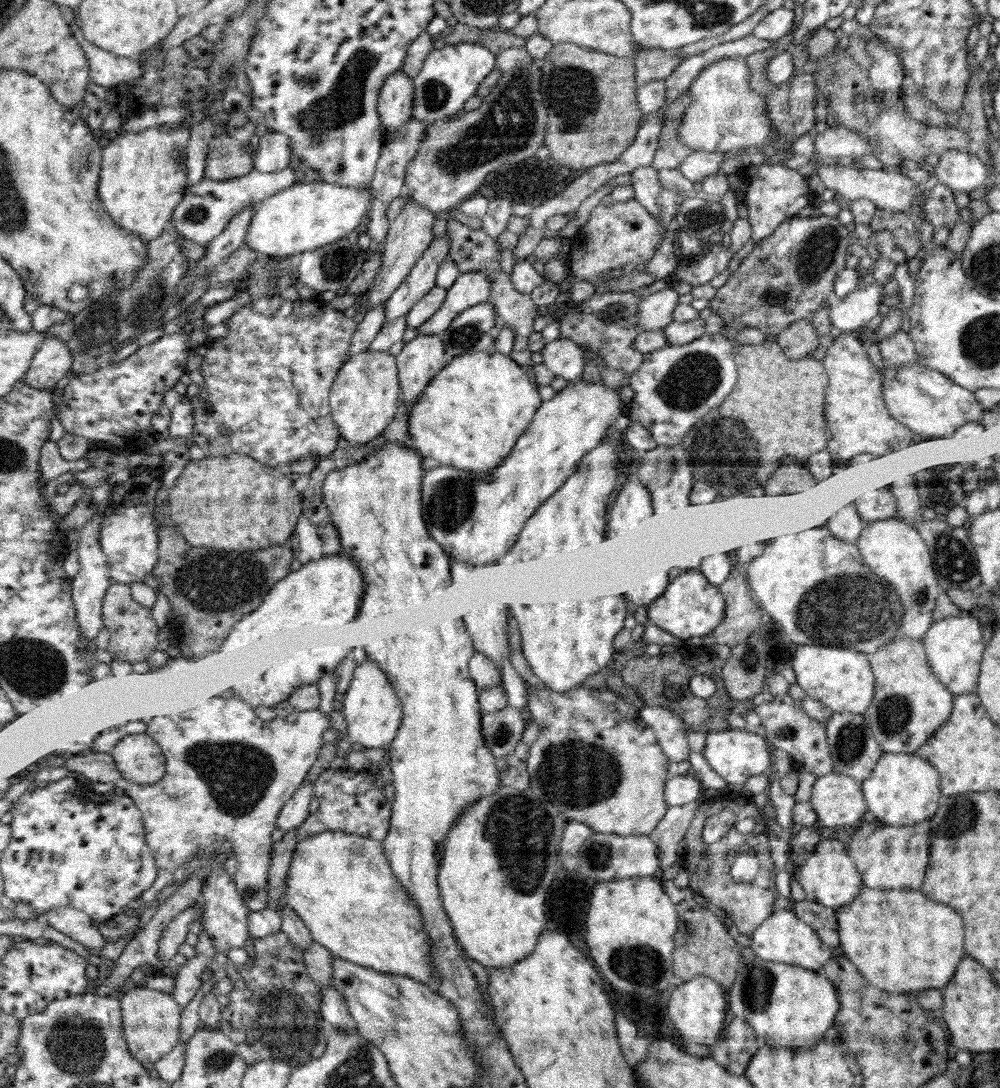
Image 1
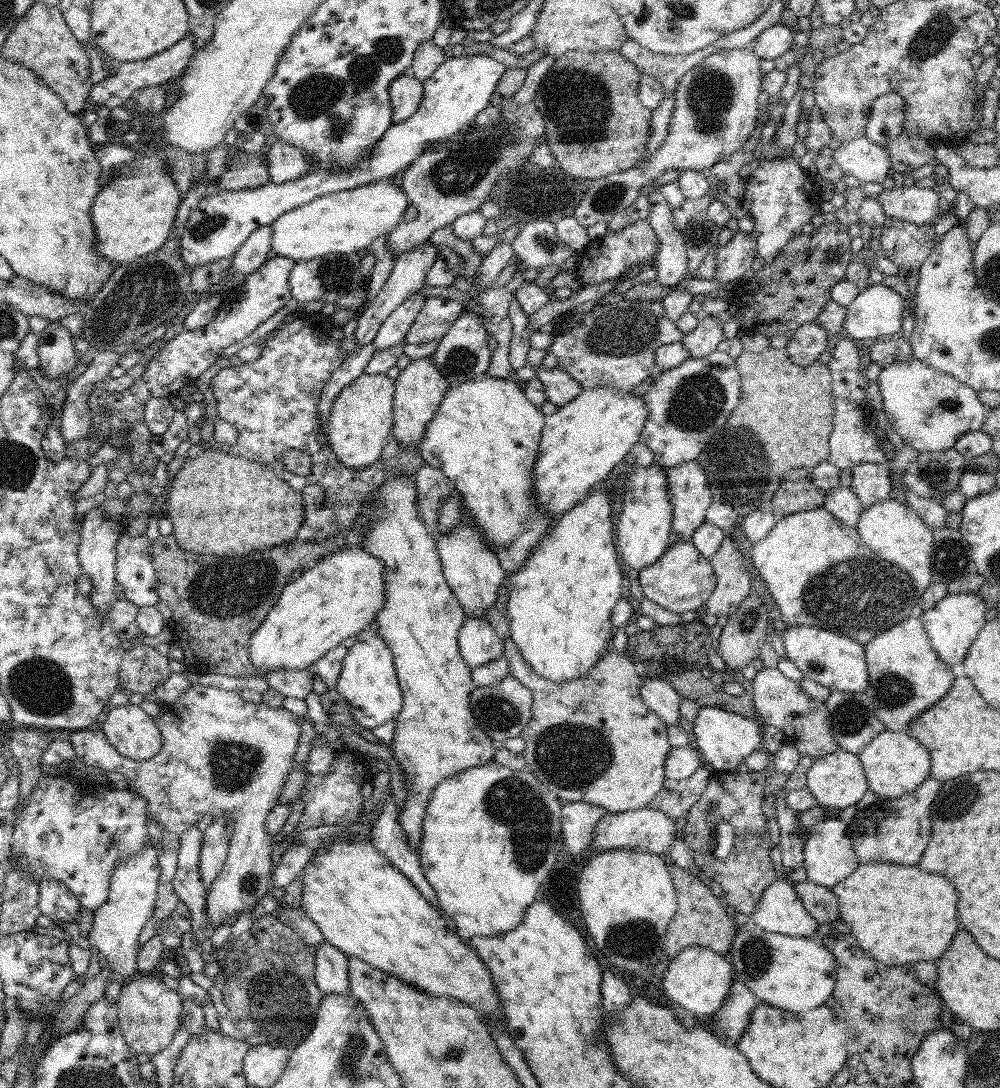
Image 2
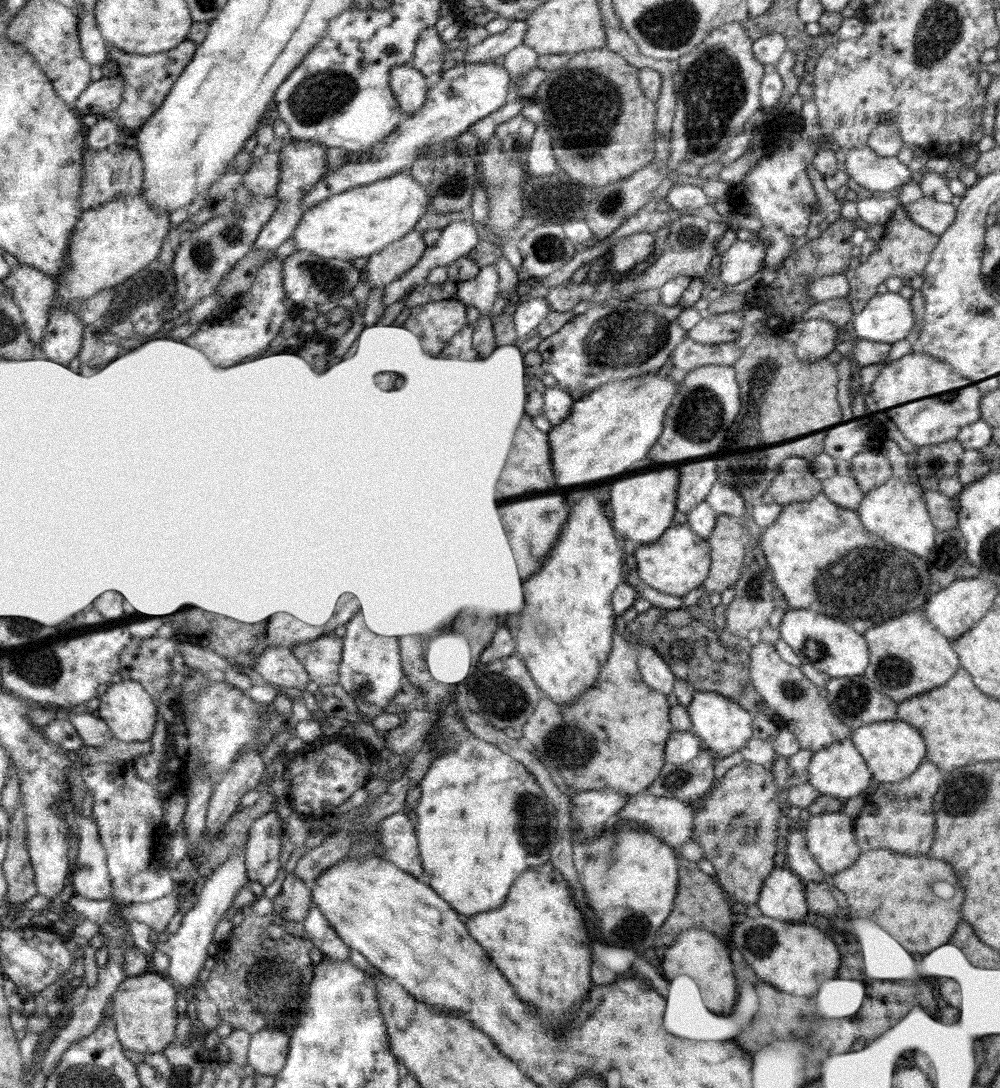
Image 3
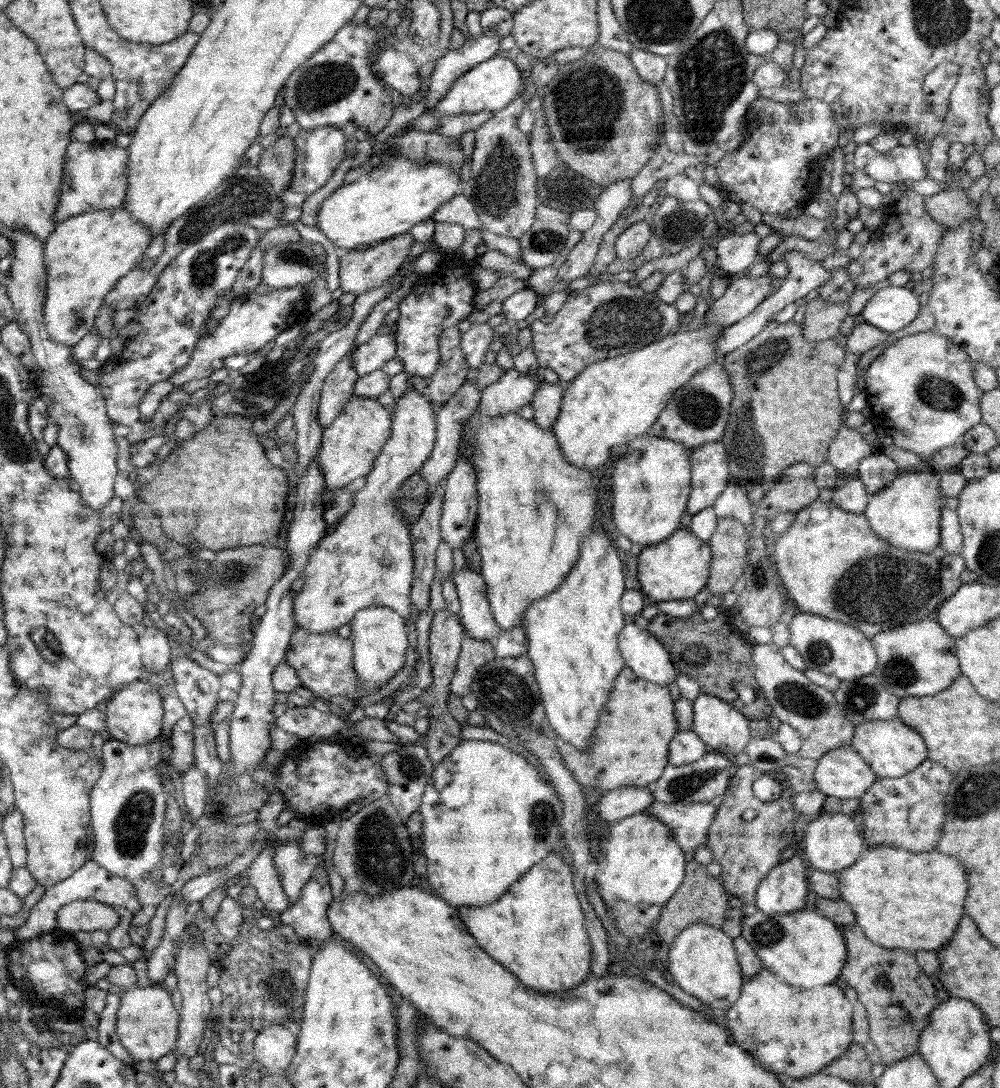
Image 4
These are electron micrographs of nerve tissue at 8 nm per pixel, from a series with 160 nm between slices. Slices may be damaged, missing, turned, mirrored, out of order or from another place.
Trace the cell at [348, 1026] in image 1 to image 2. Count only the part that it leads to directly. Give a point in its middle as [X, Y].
[332, 976]

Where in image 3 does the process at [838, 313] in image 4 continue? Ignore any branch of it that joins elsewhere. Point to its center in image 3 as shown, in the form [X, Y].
[818, 338]

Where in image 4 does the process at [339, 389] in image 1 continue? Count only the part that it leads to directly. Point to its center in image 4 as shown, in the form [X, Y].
[349, 447]

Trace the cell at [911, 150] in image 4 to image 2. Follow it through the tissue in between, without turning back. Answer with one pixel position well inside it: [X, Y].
[860, 158]

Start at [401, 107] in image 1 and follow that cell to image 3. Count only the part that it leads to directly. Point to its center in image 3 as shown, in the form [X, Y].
[410, 87]

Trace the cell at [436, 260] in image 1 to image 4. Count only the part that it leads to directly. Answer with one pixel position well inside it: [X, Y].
[379, 351]

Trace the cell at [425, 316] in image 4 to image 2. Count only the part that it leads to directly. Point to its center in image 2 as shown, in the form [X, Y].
[437, 317]

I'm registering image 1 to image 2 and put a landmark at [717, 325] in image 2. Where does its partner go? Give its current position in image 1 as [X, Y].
[711, 306]

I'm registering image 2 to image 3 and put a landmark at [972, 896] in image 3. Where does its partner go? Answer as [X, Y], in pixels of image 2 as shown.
[973, 899]

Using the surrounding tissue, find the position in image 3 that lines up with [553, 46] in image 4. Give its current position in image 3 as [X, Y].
[554, 50]

